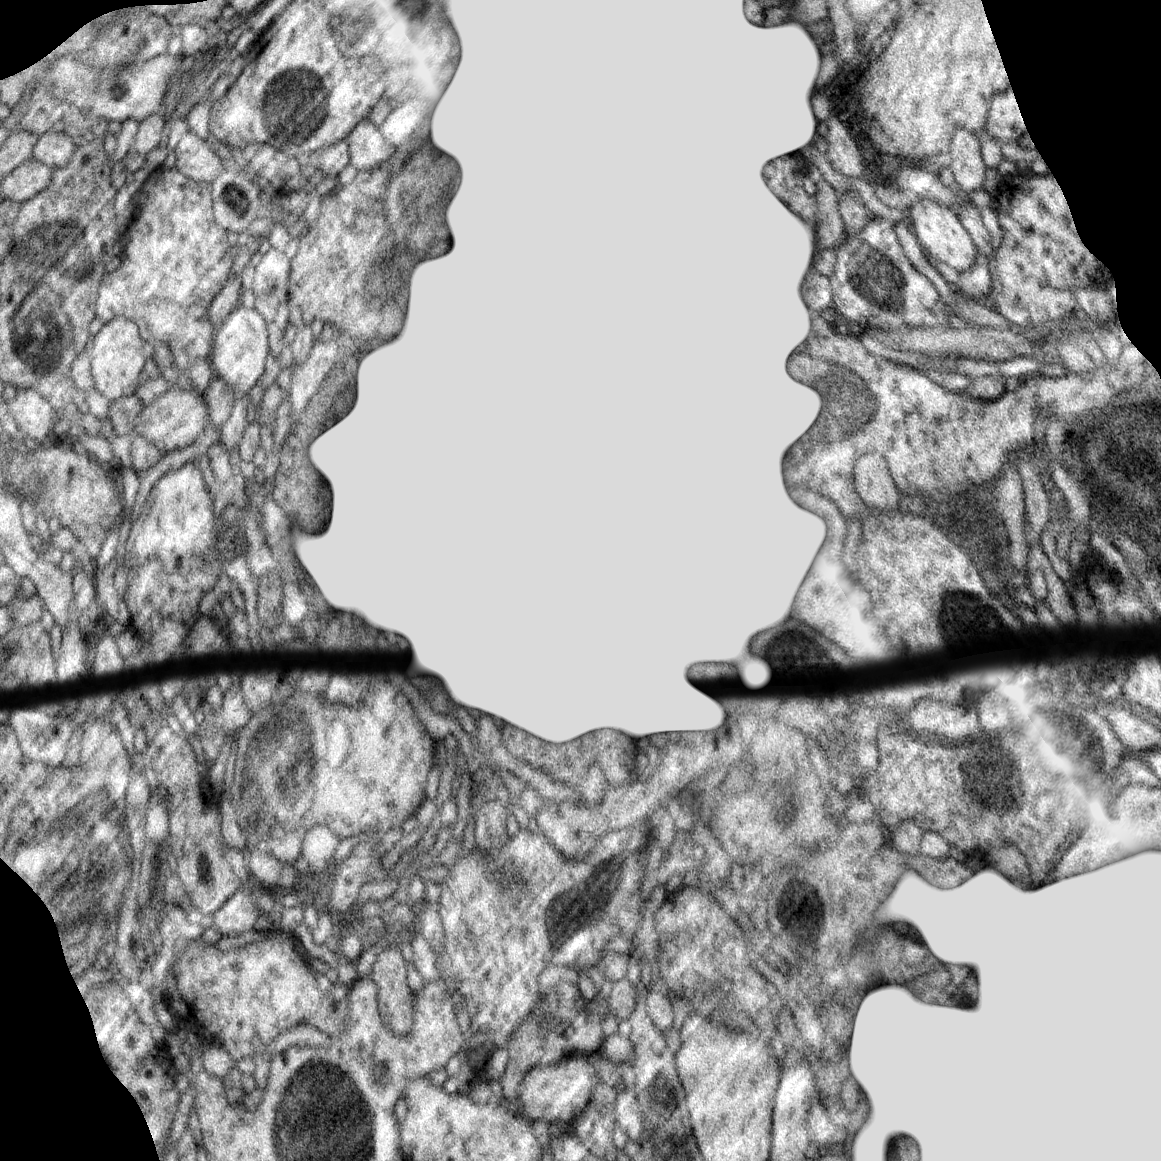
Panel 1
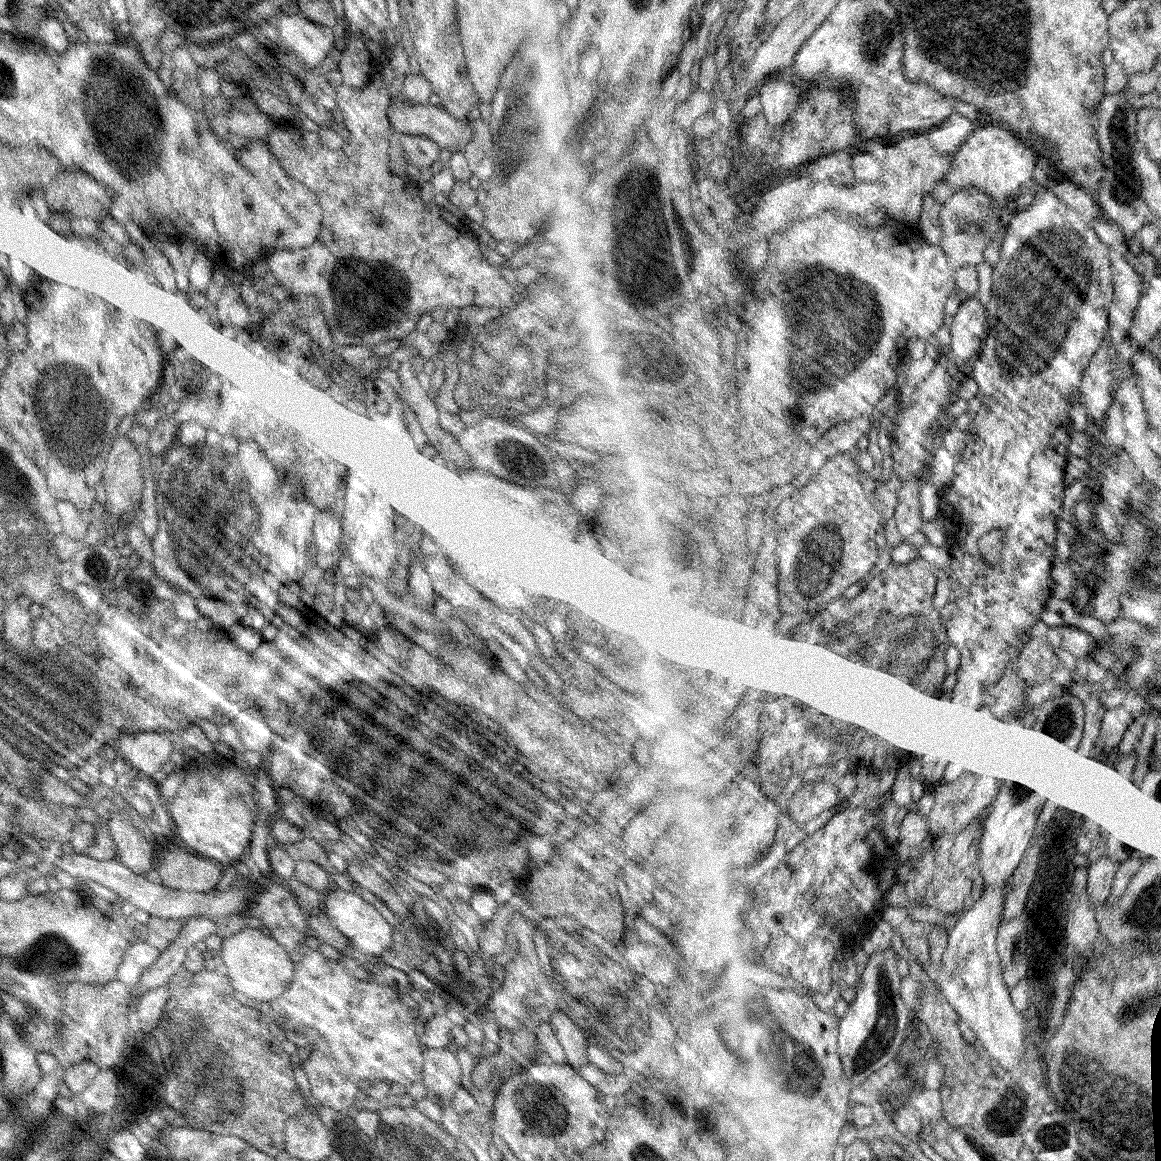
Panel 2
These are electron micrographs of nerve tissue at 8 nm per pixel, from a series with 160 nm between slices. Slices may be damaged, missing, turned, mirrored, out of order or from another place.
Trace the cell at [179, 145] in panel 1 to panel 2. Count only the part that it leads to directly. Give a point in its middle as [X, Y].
[439, 1075]

